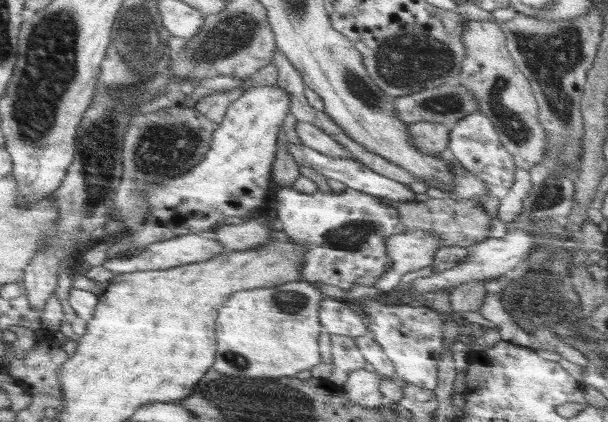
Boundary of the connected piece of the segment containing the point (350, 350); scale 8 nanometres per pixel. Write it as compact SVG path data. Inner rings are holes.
M330 334L333 354L333 371L331 381L342 386L347 381L349 372L367 368L369 359L361 352L358 344L352 337Z

